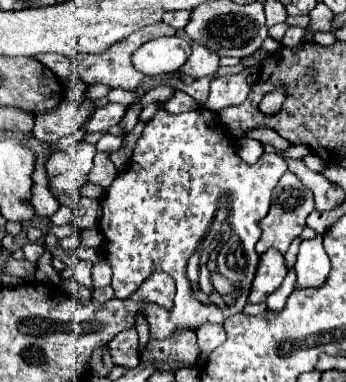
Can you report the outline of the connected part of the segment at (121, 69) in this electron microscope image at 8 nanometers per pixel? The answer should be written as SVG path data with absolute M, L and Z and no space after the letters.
M164 21L160 25L150 25L143 27L140 31L132 33L132 37L128 37L128 41L120 41L116 45L112 45L112 49L104 51L104 53L98 53L98 55L88 55L88 57L74 57L76 63L78 63L78 73L82 75L84 83L88 85L96 85L96 83L104 83L108 87L120 87L120 89L136 89L138 83L144 79L144 73L140 73L134 65L132 65L132 51L136 51L142 41L146 39L154 39L154 37L162 36L174 36L177 30L170 25L166 25Z

